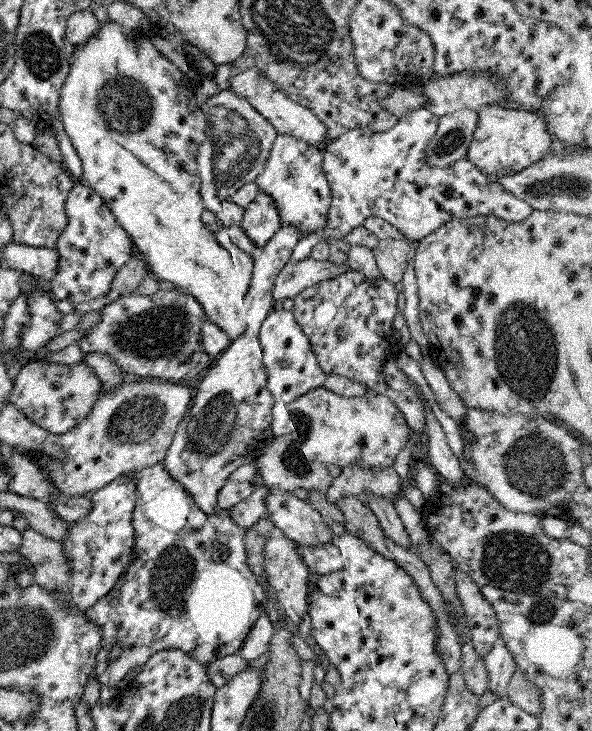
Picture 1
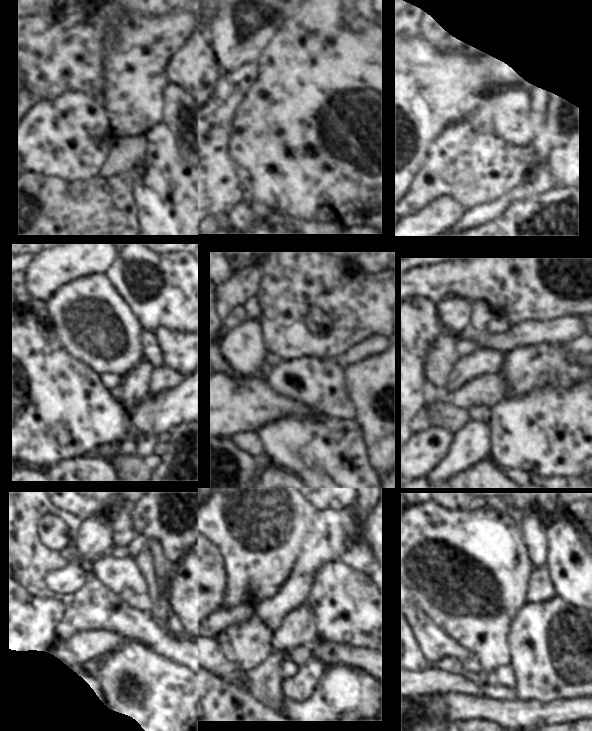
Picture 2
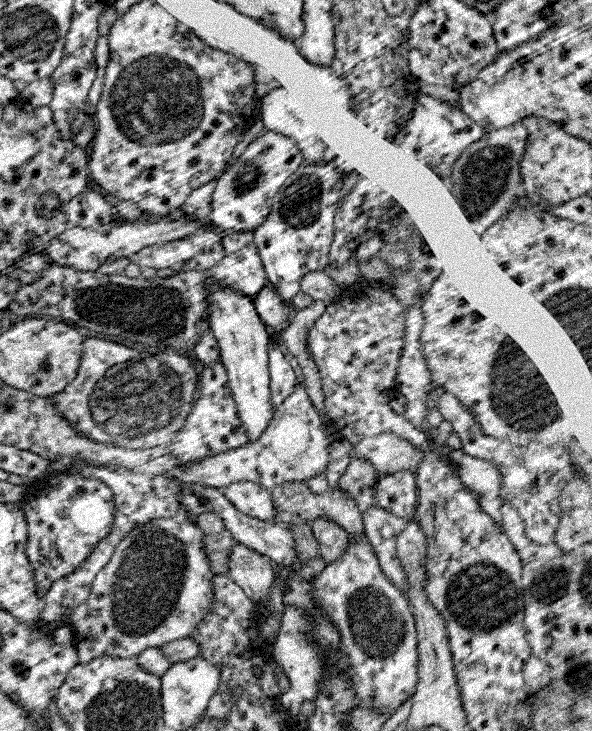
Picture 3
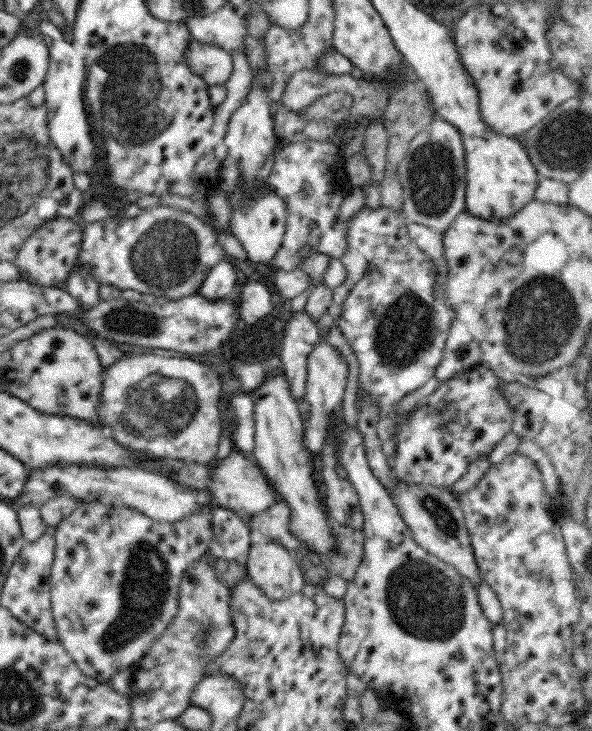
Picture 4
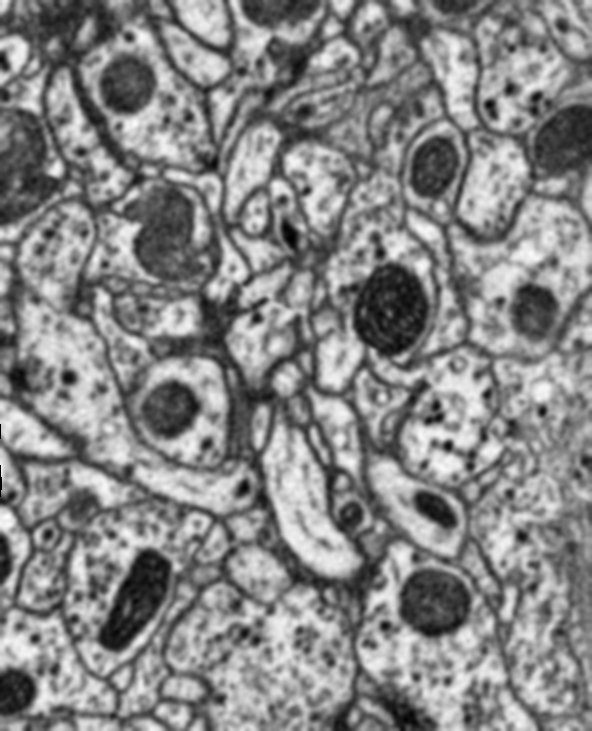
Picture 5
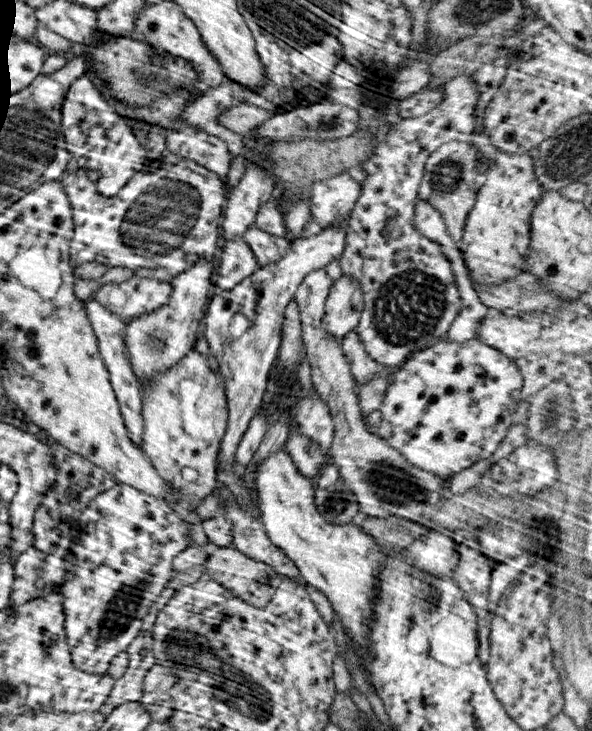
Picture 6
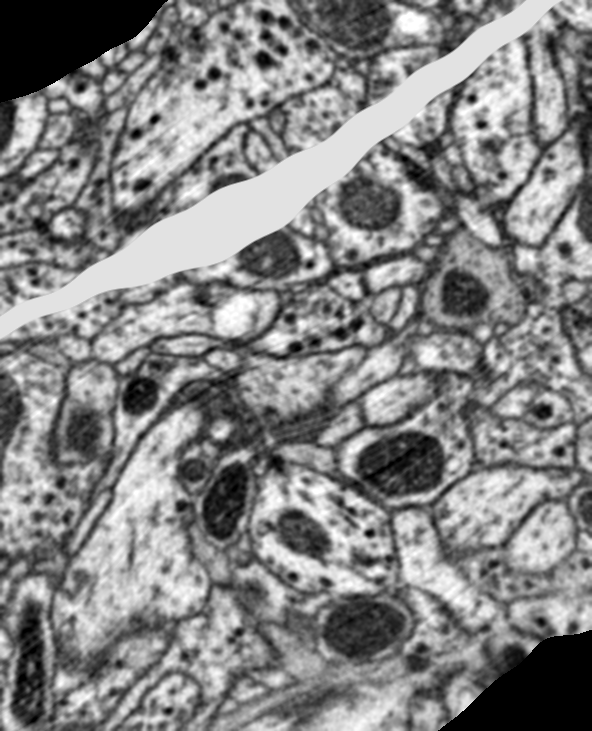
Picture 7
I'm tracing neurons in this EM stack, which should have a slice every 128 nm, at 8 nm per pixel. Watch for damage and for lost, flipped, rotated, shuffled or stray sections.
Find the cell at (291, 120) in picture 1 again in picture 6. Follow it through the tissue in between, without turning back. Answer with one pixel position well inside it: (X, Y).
(165, 25)

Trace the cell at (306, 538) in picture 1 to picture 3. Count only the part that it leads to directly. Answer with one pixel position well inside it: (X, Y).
(249, 498)

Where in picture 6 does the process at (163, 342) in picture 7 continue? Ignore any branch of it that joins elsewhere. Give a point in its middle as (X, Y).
(247, 367)

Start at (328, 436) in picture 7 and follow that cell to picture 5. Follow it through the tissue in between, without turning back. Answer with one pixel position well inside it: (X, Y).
(372, 400)

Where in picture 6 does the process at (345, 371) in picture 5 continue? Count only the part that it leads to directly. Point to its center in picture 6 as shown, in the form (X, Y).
(344, 304)

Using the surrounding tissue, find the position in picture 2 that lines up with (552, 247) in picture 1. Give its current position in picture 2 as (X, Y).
(298, 64)

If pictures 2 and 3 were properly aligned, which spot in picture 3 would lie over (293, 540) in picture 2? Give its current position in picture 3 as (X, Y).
(117, 439)

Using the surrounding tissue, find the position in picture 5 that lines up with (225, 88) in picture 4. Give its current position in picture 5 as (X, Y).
(230, 91)

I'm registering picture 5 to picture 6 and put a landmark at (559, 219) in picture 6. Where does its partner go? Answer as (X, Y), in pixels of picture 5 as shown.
(545, 210)

